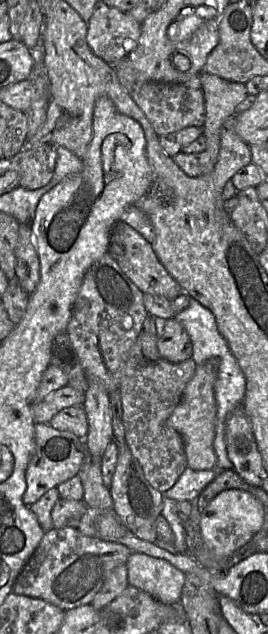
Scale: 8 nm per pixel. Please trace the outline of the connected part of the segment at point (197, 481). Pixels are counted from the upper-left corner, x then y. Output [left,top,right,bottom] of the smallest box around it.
[162,467,218,501]

